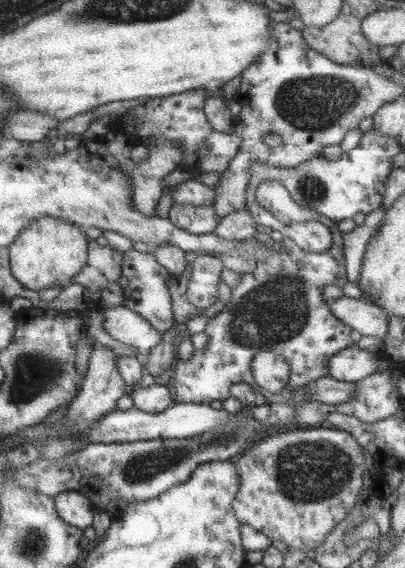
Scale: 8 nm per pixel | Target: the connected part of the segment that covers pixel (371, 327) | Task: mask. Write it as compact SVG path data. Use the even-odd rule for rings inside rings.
M342 296L334 301L326 301L327 305L344 325L360 332L362 336L374 336L384 341L388 334L389 316L364 298L356 299Z

